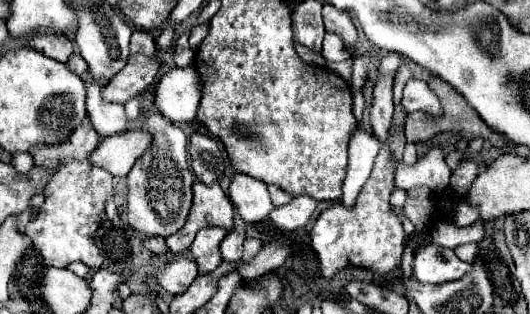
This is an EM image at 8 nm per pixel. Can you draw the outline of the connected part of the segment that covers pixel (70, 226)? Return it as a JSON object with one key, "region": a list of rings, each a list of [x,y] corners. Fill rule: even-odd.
{"region":[[[85,121],[75,129],[75,135],[71,135],[71,141],[67,145],[59,145],[59,149],[35,149],[35,165],[43,165],[49,169],[55,169],[45,195],[45,205],[41,207],[35,221],[27,223],[25,235],[33,241],[35,249],[39,251],[39,257],[43,265],[49,267],[67,267],[73,261],[81,261],[91,269],[99,269],[103,263],[103,257],[99,255],[99,249],[95,247],[93,233],[99,227],[99,223],[105,217],[105,201],[109,195],[113,195],[113,177],[111,173],[89,165],[87,157],[95,149],[95,145],[101,141],[101,135],[93,131],[91,123]]]}

